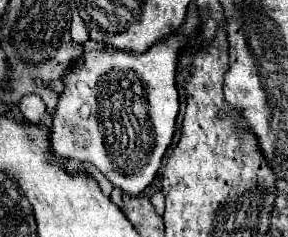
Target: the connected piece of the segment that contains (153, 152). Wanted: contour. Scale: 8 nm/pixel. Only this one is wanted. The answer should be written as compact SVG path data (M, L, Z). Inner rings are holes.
M173 34L167 40L157 42L153 48L149 48L143 54L125 54L119 50L83 54L81 62L73 66L71 70L67 70L65 74L67 90L61 94L55 118L51 122L51 148L55 150L55 154L97 166L101 174L115 188L121 188L129 196L137 196L139 192L143 192L155 178L161 166L161 158L173 140L175 118L179 114L175 64L177 64L177 54L183 46L185 46L185 38L179 34ZM137 78L149 102L149 130L135 130L135 116L131 110L133 108L131 100L137 96Z

